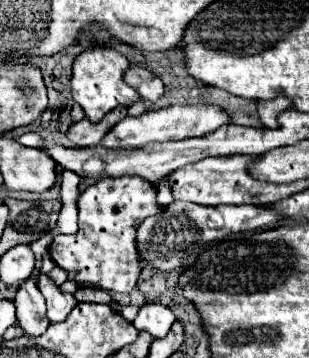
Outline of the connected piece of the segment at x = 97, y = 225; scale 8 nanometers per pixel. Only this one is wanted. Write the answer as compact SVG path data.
M141 177L99 179L77 199L79 231L75 235L57 235L49 245L51 259L69 271L69 279L81 285L91 283L107 291L129 293L141 271L135 251L135 229L145 217L161 211L155 193L155 187Z

